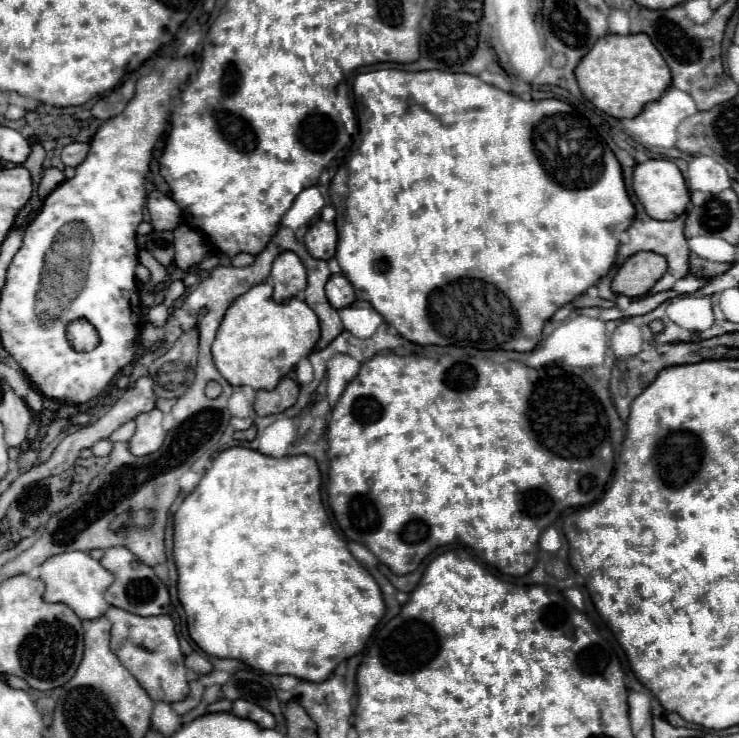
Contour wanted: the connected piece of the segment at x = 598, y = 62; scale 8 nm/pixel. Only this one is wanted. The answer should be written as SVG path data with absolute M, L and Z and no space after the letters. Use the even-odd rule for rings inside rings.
M607 34L599 38L575 68L575 76L585 98L601 112L619 120L639 116L645 104L659 100L671 86L669 66L663 62L663 56L655 50L647 34Z

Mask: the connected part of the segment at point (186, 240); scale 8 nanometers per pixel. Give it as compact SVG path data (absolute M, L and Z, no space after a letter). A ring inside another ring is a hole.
M181 224L177 230L175 230L175 242L173 242L175 250L175 264L181 268L181 270L187 270L195 264L199 264L205 254L209 252L209 244L205 242L205 238L189 228L187 224Z

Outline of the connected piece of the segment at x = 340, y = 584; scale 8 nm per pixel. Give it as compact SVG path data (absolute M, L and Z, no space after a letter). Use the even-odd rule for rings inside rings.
M229 448L223 450L215 460L213 466L205 472L197 488L181 502L179 510L175 512L173 518L173 560L177 566L177 596L179 602L187 614L187 626L189 634L195 640L195 644L207 652L209 656L217 658L235 658L245 662L247 666L265 672L265 674L291 674L299 680L309 680L309 682L323 682L327 680L335 666L355 654L359 654L367 638L371 636L373 628L385 614L385 604L381 590L373 576L353 558L353 554L347 548L347 542L339 538L335 532L329 514L321 502L321 474L317 468L317 462L311 456L283 456L283 458L273 458L265 456L257 450L251 448Z

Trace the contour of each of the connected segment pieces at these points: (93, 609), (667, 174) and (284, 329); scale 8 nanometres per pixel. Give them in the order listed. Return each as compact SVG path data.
M75 550L75 552L63 552L63 554L47 558L39 566L39 578L47 584L43 600L45 602L61 602L61 604L71 606L71 610L75 610L75 614L81 620L101 618L109 608L103 594L105 594L107 586L111 586L113 574L107 572L99 564L99 560L93 560L87 552L77 552Z
M665 158L635 164L635 168L633 168L633 192L651 218L671 220L671 218L681 216L689 206L689 190L685 186L685 180L683 180L679 168L671 160L665 160Z
M257 284L235 298L223 316L211 352L219 374L231 386L273 390L299 360L311 354L319 340L319 320L303 300L291 298L287 304L277 304L271 294L271 284Z

